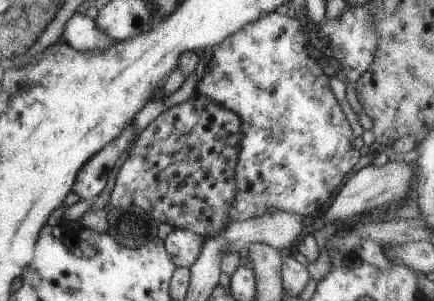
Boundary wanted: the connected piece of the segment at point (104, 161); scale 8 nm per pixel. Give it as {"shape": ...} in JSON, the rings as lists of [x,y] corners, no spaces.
{"shape":[[[126,124],[124,130],[120,130],[120,134],[114,140],[110,140],[106,146],[98,150],[98,153],[92,154],[82,164],[82,168],[78,170],[74,178],[71,191],[80,199],[93,201],[104,188],[108,174],[116,164],[116,160],[130,146],[134,136],[136,136],[134,125]]]}

